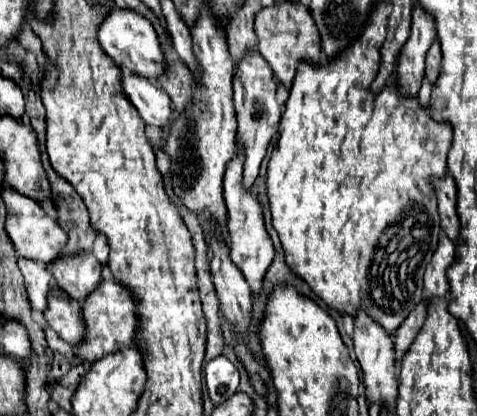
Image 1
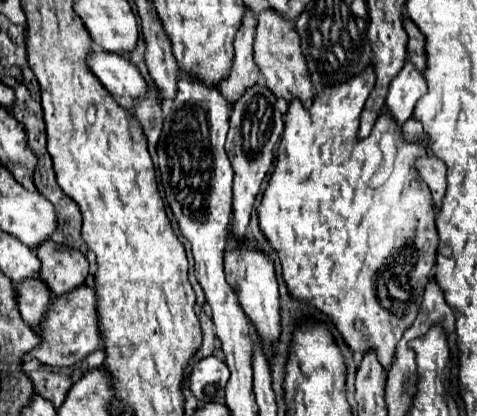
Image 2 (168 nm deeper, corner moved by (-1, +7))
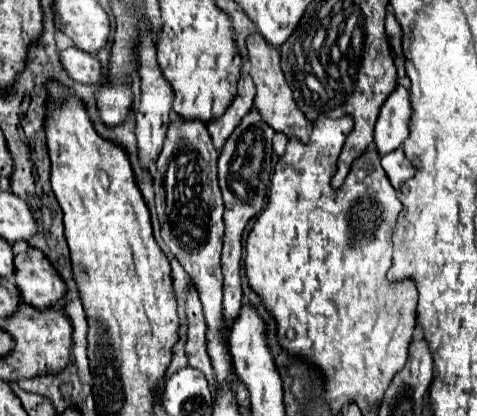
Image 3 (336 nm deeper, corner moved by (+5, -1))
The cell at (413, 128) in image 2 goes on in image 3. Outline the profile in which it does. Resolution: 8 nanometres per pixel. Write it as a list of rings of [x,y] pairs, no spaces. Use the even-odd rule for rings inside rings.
[[[396,148],[388,154],[384,154],[382,156],[382,168],[386,170],[386,174],[388,174],[388,178],[396,190],[400,190],[400,186],[406,180],[410,180],[416,172],[416,166],[406,158],[402,148]]]

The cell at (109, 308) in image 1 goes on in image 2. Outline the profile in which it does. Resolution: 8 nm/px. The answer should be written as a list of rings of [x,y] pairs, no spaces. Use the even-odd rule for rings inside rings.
[[[80,286],[72,292],[66,292],[64,296],[52,298],[52,304],[48,308],[48,316],[40,322],[38,328],[40,344],[24,356],[22,362],[38,360],[46,366],[74,366],[76,362],[84,360],[90,352],[102,348],[100,332],[98,332],[98,320],[96,320],[96,294],[90,286]]]

